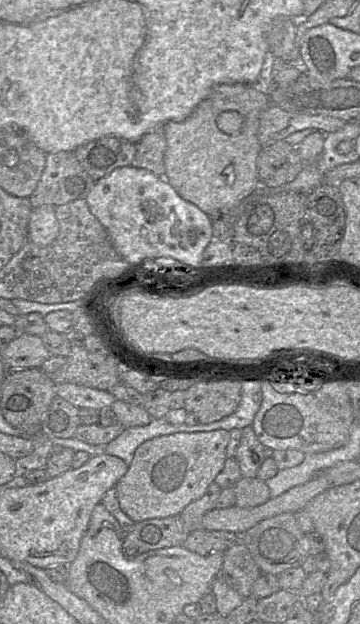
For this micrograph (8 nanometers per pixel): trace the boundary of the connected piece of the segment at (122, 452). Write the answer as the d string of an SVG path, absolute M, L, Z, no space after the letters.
M164 418L153 419L145 426L125 428L119 436L102 447L101 451L119 457L129 465L137 447L146 440L178 432L189 432L190 428L195 427L199 427L199 424L192 426L184 423L173 425L166 422Z

